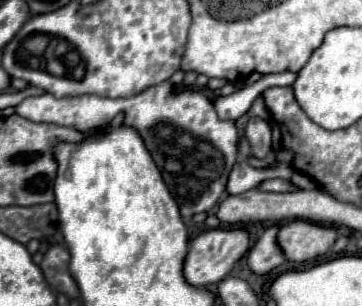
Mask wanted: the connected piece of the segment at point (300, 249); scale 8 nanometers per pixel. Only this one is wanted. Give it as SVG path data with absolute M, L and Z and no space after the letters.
M302 219L282 225L276 235L276 243L280 245L282 253L288 261L294 263L310 261L324 255L336 239L338 233L334 227L322 227Z

